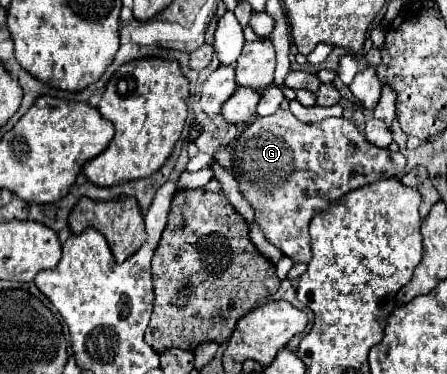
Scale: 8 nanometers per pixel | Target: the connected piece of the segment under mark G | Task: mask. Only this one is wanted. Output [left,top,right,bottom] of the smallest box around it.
[234,109,406,263]

